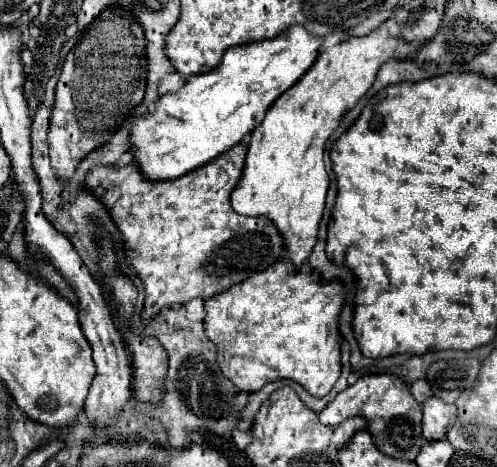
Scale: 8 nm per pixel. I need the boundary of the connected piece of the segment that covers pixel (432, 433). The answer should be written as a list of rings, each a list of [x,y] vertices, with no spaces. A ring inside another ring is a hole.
[[[431,396],[423,402],[423,424],[421,434],[425,440],[441,440],[447,428],[455,422],[457,408],[455,404],[445,404],[439,398]]]

